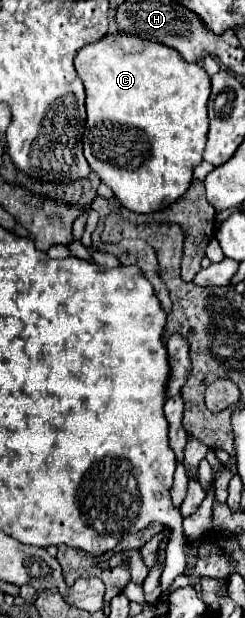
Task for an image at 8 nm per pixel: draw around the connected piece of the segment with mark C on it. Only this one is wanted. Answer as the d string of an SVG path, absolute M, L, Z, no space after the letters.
M107 34L105 38L101 38L95 44L83 46L79 50L79 54L75 56L75 70L79 74L79 78L83 80L85 92L87 92L87 122L85 122L85 132L83 132L83 150L85 150L85 158L91 166L91 170L101 178L103 184L107 184L115 198L119 200L119 204L131 212L137 214L149 214L161 208L171 206L173 202L177 202L189 188L191 180L193 180L193 168L197 164L203 162L203 150L205 150L205 142L207 142L207 130L209 130L209 122L207 122L207 100L209 100L209 92L211 92L211 82L207 72L203 70L203 66L199 64L189 64L185 62L175 50L163 46L163 44L155 44L155 42L147 42L141 40L137 36L127 36L127 34Z

